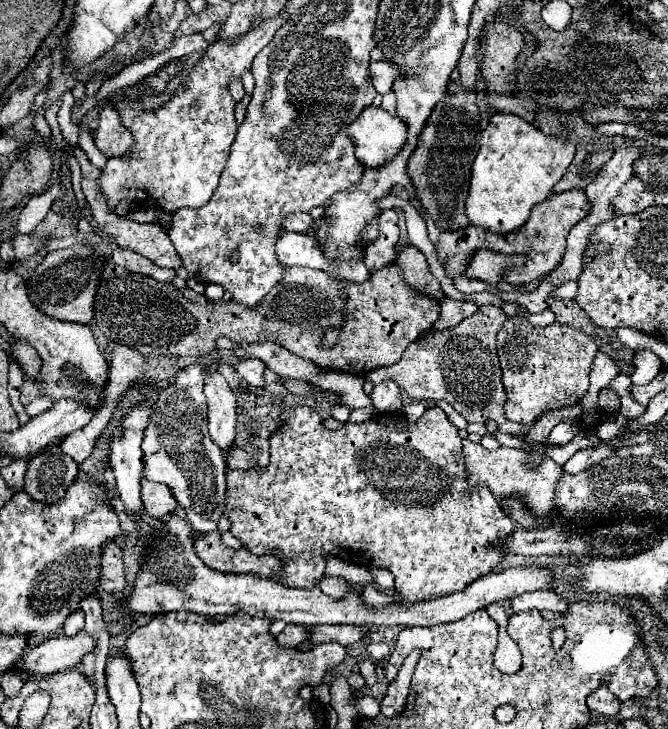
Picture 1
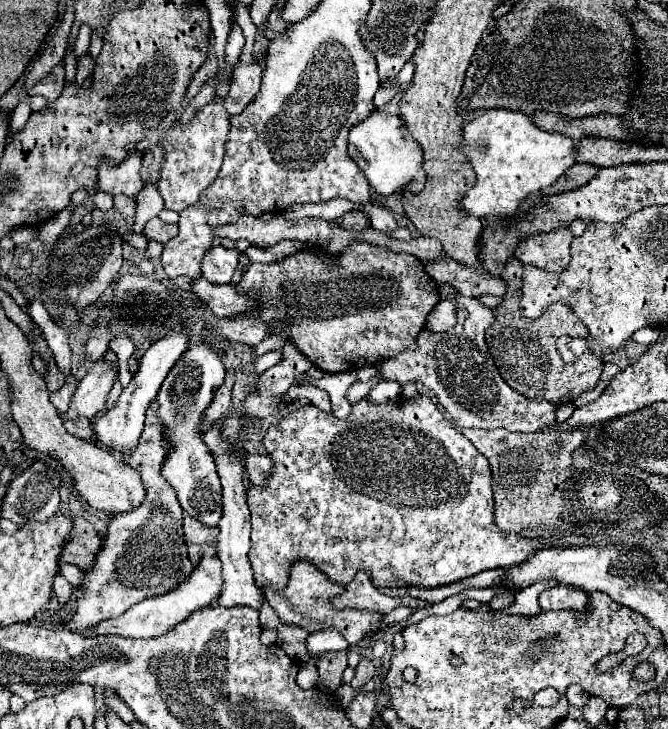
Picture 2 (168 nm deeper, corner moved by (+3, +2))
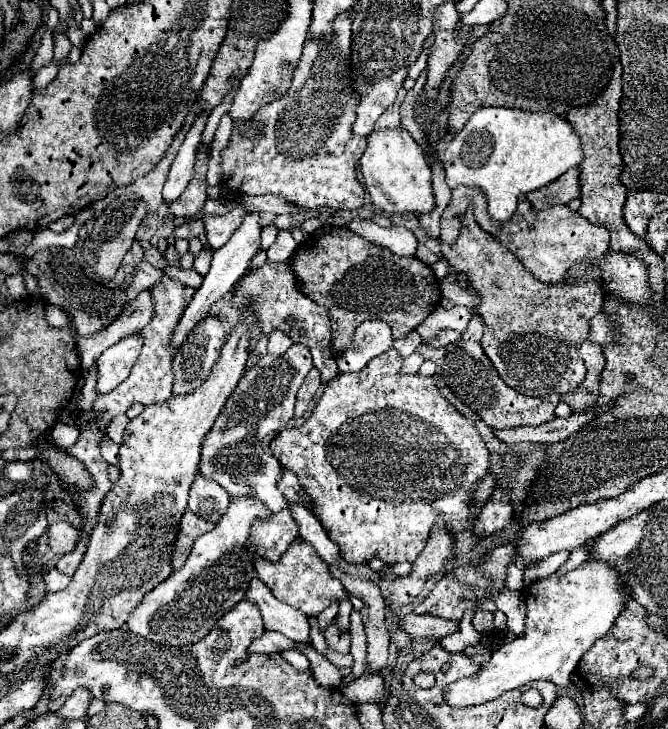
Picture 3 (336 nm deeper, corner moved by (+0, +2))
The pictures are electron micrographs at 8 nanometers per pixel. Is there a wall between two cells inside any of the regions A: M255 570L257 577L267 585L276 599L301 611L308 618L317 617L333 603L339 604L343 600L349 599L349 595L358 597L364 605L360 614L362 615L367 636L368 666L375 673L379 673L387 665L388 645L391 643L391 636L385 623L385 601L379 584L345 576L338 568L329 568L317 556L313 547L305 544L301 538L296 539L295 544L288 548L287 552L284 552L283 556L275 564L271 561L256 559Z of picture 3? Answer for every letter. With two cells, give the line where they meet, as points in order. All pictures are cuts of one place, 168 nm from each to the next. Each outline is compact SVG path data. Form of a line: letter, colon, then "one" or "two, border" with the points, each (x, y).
A: two, border (332, 569), (330, 572), (341, 582), (343, 588), (349, 594)

